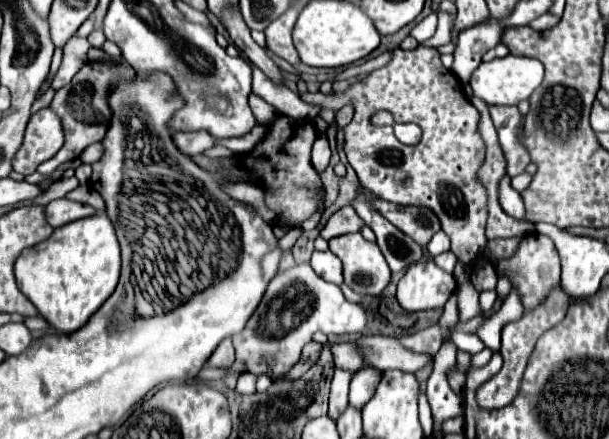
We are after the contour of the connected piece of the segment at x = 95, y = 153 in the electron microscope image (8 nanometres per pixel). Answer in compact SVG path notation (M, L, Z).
M93 143L93 145L89 145L89 147L79 155L79 159L81 159L83 163L95 163L97 159L101 159L101 153L103 153L101 143Z

